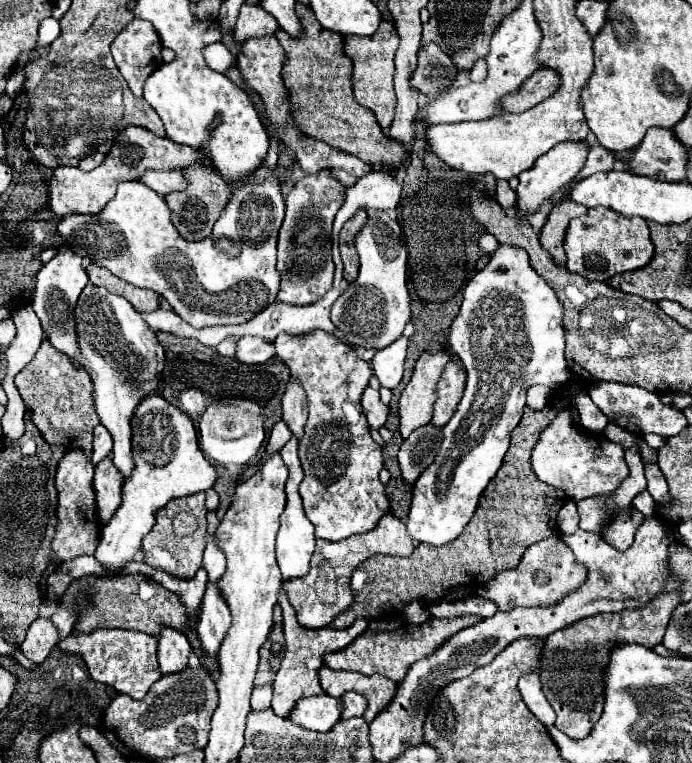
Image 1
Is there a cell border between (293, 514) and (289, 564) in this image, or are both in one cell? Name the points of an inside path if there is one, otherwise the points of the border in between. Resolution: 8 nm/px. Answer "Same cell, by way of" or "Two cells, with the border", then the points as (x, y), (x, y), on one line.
Same cell, by way of (294, 539)

